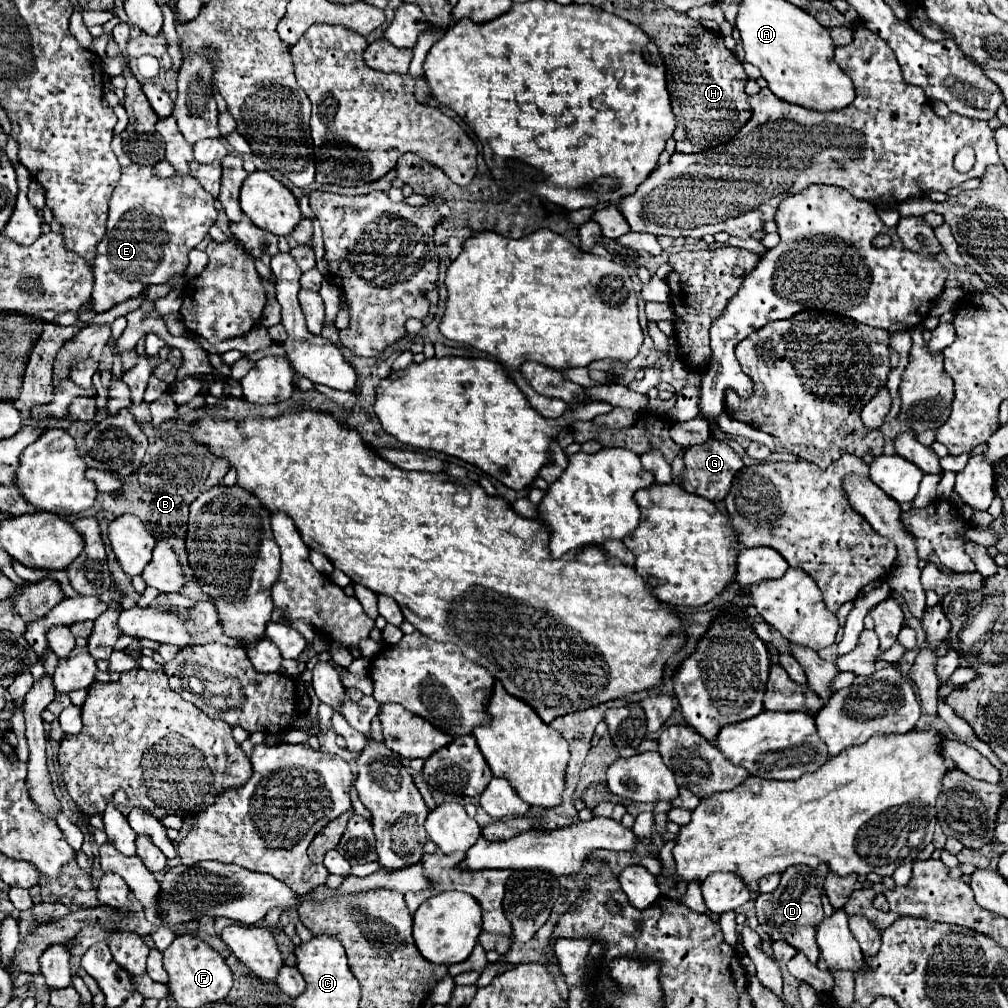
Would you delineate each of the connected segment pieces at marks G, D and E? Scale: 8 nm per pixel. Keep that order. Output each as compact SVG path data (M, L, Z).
M711 437L709 441L705 441L703 445L697 447L689 447L685 451L685 473L681 473L681 487L687 493L697 493L709 501L723 501L731 489L731 481L733 475L743 467L741 457L725 443L719 441L715 437Z
M789 867L785 873L781 873L781 883L773 893L761 893L755 899L755 913L759 919L759 925L769 935L769 939L785 939L789 945L793 945L797 951L805 953L807 959L815 965L819 959L819 947L815 941L815 927L823 917L821 907L821 895L817 893L817 877L811 877L809 867Z
M131 163L121 169L121 179L109 201L109 219L107 231L101 243L97 245L97 255L93 259L95 287L91 299L85 303L89 311L105 313L111 307L129 301L143 293L149 285L167 283L173 275L183 273L189 265L189 251L195 249L203 237L209 233L209 227L217 221L217 211L213 207L213 197L191 175L173 175L167 179L155 177L153 167L143 167Z

